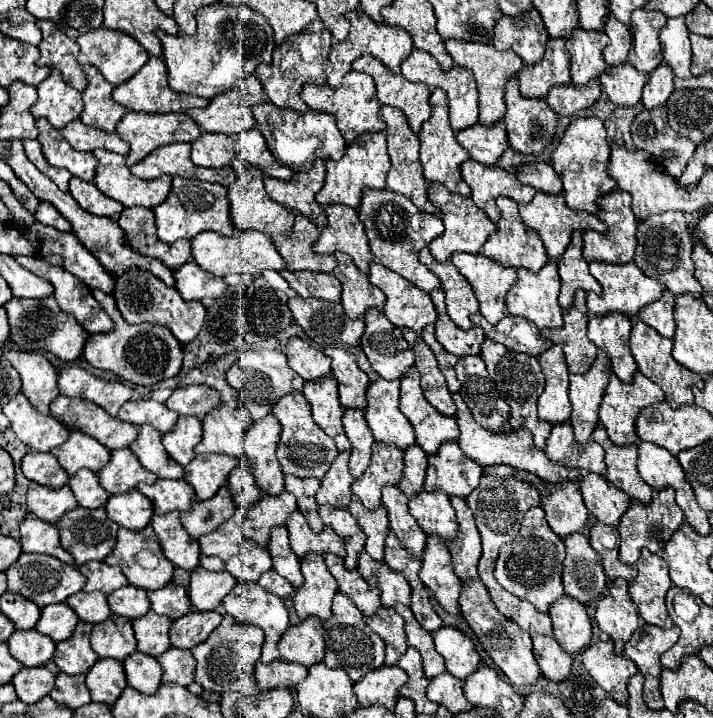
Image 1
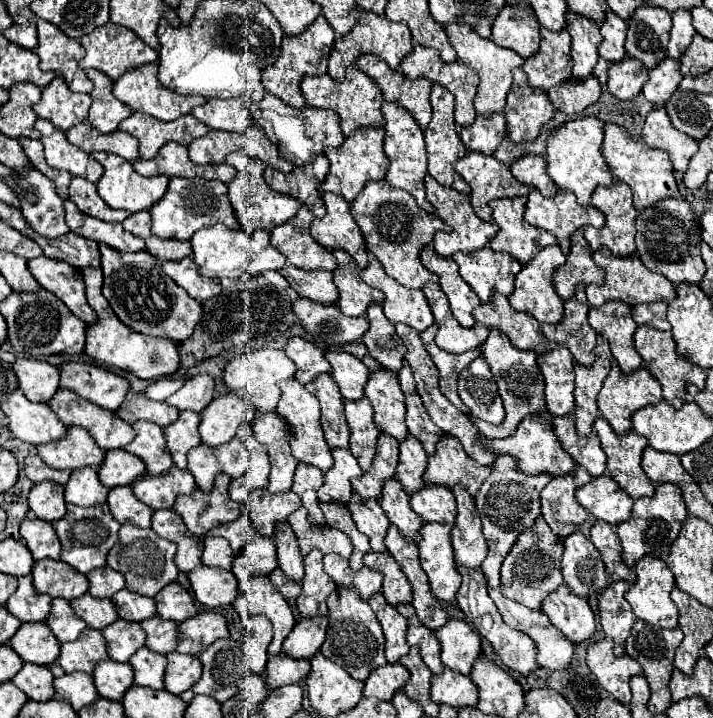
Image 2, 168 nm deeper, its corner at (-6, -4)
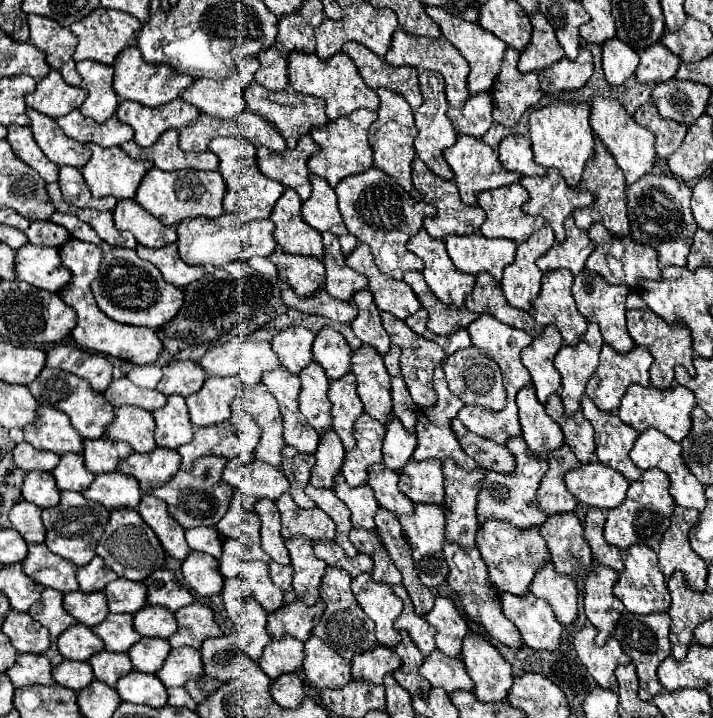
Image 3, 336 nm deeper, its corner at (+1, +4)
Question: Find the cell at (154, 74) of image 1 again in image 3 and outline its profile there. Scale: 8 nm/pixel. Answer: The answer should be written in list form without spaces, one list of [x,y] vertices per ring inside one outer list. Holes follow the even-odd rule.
[[[127,47],[127,49],[123,49],[117,55],[113,67],[115,67],[115,77],[113,77],[113,89],[115,89],[115,93],[121,99],[139,101],[141,105],[147,105],[147,107],[159,107],[159,105],[165,105],[165,103],[177,99],[179,93],[193,83],[191,75],[181,75],[171,65],[165,65],[165,63],[159,63],[159,65],[147,63],[141,57],[139,47]]]

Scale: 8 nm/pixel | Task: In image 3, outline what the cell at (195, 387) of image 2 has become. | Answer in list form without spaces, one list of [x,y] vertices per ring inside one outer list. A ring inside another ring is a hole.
[[[171,361],[163,367],[163,377],[157,383],[157,391],[163,395],[191,395],[193,391],[199,391],[199,387],[205,381],[205,371],[199,371],[199,365],[195,361]]]

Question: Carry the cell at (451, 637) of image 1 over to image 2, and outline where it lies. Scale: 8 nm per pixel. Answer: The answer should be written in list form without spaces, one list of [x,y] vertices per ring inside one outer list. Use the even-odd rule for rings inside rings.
[[[448,619],[444,627],[436,631],[440,641],[442,663],[462,675],[470,675],[474,661],[480,655],[480,635],[468,623],[458,619]]]

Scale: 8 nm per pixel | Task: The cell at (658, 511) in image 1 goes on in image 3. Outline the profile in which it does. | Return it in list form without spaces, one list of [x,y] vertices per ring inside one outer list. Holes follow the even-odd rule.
[[[647,469],[643,471],[639,481],[633,481],[629,485],[625,501],[607,511],[607,521],[605,521],[605,539],[607,543],[615,545],[617,549],[627,549],[633,543],[643,543],[651,549],[659,549],[661,537],[669,527],[669,519],[675,509],[675,501],[669,495],[669,477],[661,469]]]

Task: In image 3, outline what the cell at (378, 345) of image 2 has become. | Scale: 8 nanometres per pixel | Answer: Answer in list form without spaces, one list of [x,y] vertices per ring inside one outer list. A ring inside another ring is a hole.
[[[361,289],[353,295],[353,303],[359,311],[359,315],[355,317],[355,321],[351,323],[353,333],[367,345],[375,347],[381,355],[385,355],[389,351],[389,335],[383,329],[381,317],[379,317],[379,309],[373,303],[373,295],[369,293],[369,289]]]

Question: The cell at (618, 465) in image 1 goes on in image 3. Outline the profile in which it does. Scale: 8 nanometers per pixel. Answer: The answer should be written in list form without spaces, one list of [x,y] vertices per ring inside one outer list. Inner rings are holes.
[[[583,395],[581,399],[581,411],[595,429],[595,455],[599,457],[599,461],[619,471],[627,481],[639,479],[643,471],[629,459],[629,451],[639,433],[627,427],[619,419],[619,415],[601,411],[587,395]]]

